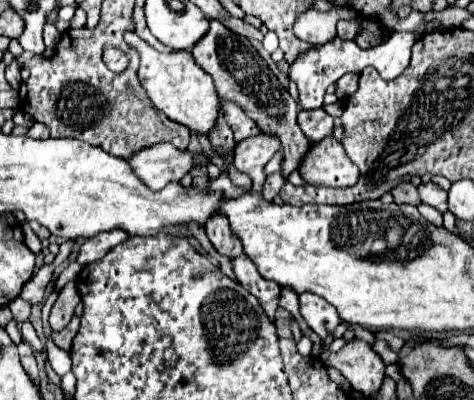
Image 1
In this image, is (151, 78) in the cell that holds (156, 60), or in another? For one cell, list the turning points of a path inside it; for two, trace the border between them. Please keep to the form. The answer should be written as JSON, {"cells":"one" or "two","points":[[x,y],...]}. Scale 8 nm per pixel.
{"cells":"one","points":[[155,69]]}

